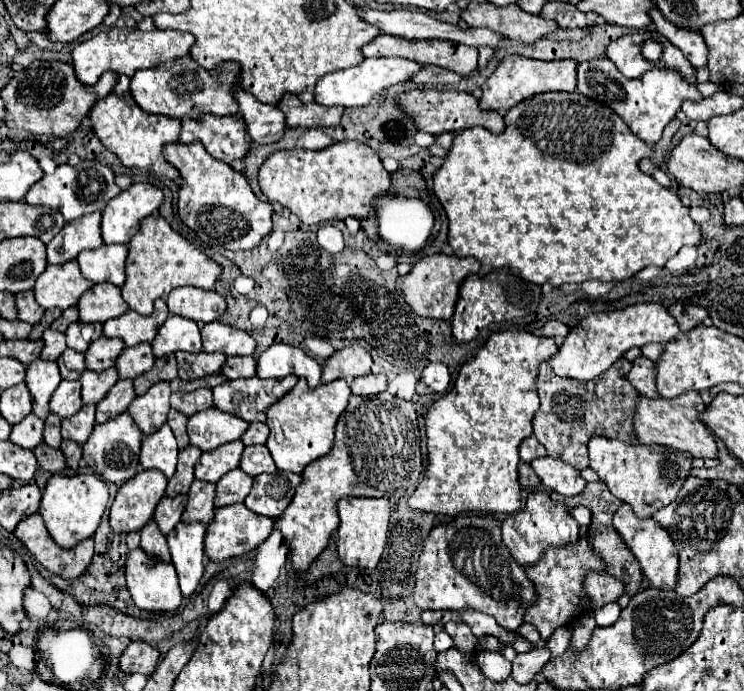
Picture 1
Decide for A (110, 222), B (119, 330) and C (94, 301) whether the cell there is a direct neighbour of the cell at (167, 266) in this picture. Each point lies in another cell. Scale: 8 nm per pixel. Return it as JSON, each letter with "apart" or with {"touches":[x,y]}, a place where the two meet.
{"A":{"touches":[139,225]},"B":{"touches":[151,312]},"C":{"touches":[124,299]}}

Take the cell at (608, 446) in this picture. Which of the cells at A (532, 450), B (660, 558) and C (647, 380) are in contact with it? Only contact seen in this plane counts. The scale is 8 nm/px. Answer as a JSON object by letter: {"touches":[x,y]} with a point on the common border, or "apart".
{"A":"apart","B":{"touches":[635,512]},"C":"apart"}

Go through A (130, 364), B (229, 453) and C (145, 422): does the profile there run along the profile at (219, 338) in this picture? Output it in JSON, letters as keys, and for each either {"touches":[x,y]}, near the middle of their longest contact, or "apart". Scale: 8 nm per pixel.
{"A":"apart","B":"apart","C":"apart"}

